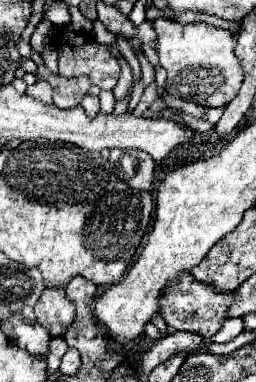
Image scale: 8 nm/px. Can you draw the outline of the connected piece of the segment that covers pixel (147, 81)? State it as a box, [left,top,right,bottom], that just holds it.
[136,50,154,88]

